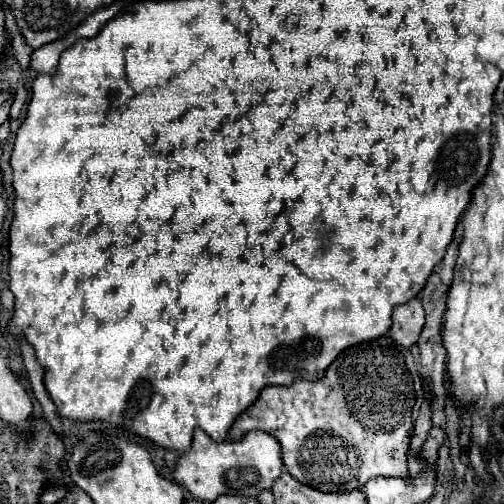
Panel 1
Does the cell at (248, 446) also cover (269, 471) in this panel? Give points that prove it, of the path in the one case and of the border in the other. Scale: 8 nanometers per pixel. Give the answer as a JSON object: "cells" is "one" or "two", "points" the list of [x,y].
{"cells":"one","points":[[257,457]]}

